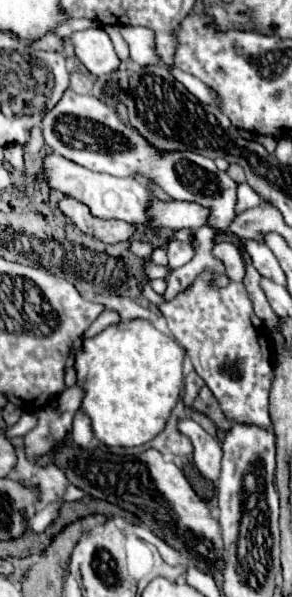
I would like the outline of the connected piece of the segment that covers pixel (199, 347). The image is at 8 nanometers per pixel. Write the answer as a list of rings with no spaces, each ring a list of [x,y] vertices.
[[[219,242],[213,246],[213,256],[223,260],[225,272],[231,278],[229,286],[213,288],[209,278],[197,278],[183,294],[165,302],[149,284],[145,284],[143,296],[161,310],[171,336],[185,348],[193,368],[219,400],[223,414],[231,422],[247,422],[269,428],[271,418],[267,408],[273,376],[271,346],[251,322],[253,306],[241,282],[245,268],[239,248],[233,242]]]

